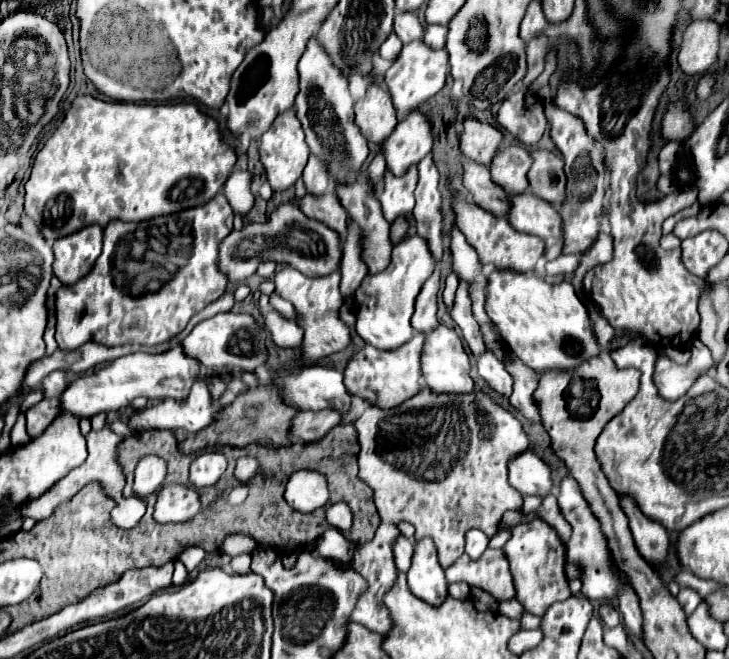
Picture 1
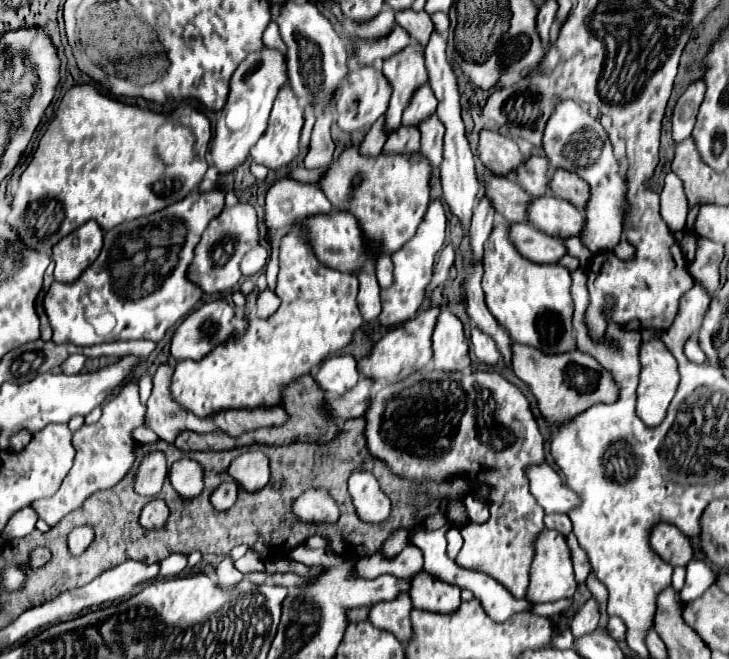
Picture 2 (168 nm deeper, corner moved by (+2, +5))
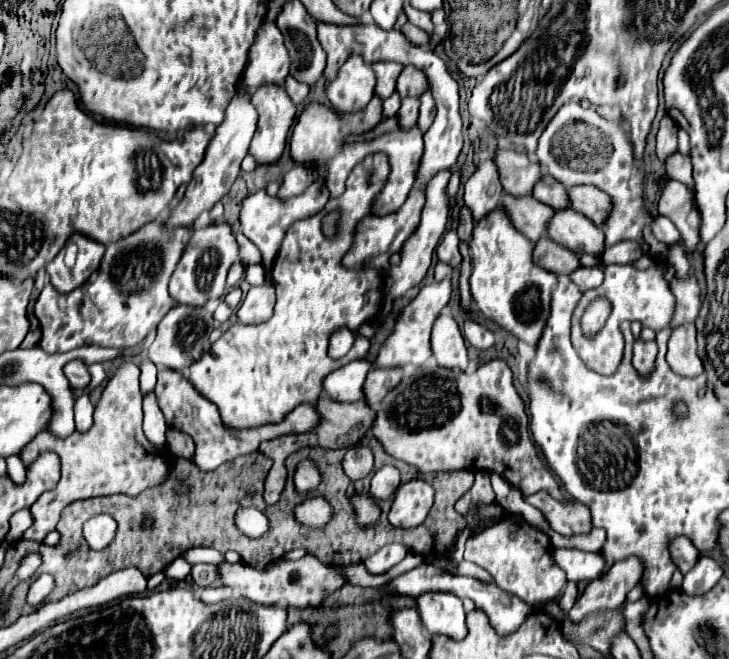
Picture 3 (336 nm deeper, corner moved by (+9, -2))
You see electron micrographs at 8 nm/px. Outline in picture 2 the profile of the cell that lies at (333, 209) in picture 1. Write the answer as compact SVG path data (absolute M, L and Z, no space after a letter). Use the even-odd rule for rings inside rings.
M283 177L283 179L275 181L269 187L267 199L265 199L265 227L267 227L267 239L271 243L271 257L269 257L267 265L265 265L269 289L275 289L275 283L277 283L277 273L279 273L279 243L281 243L283 235L287 235L287 231L295 223L299 223L299 221L303 221L307 217L319 215L319 213L329 213L329 211L331 211L331 203L329 203L325 193L317 185L299 183L299 181L293 181L289 177Z

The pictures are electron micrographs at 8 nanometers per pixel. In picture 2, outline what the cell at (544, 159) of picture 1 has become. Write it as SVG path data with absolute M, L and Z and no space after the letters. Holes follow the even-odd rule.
M555 169L551 175L551 193L559 199L565 199L569 203L573 203L579 209L587 207L587 199L591 197L587 181L579 179L579 175L565 171L565 169Z

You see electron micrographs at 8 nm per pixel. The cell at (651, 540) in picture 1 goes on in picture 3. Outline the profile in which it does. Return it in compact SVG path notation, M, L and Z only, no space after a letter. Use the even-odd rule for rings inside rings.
M676 536L676 538L672 538L670 544L668 544L668 550L670 550L672 562L678 566L678 570L680 570L682 574L686 574L686 572L696 564L698 550L692 546L692 542L690 542L686 536Z

